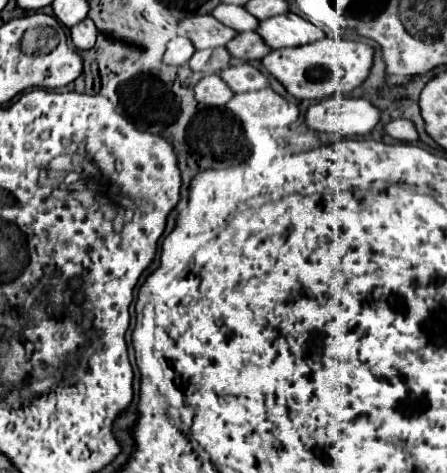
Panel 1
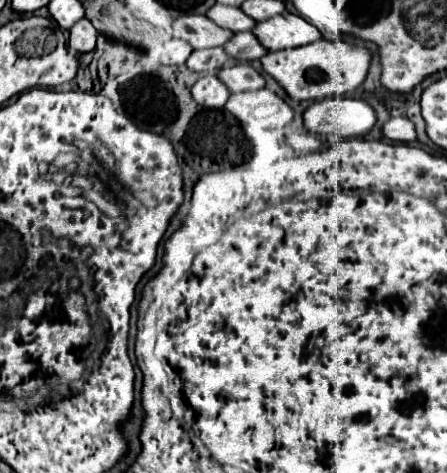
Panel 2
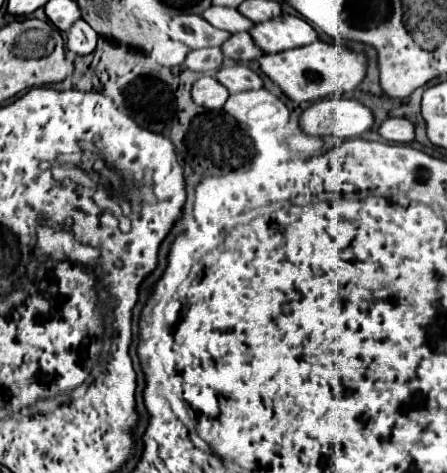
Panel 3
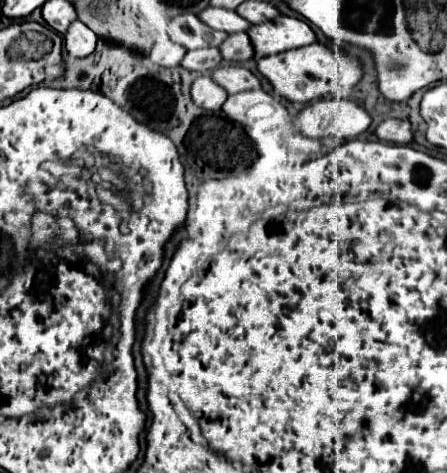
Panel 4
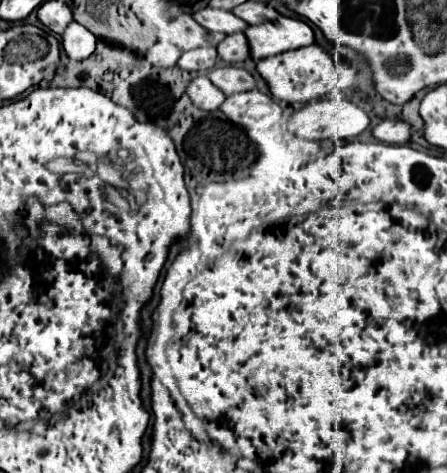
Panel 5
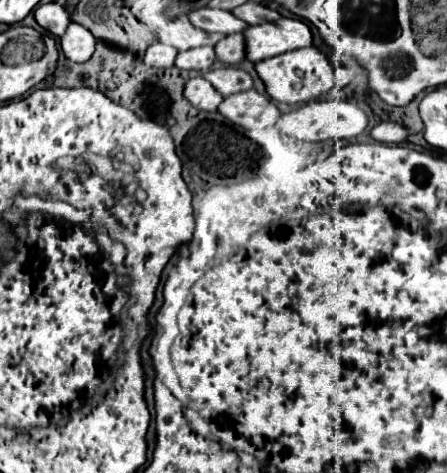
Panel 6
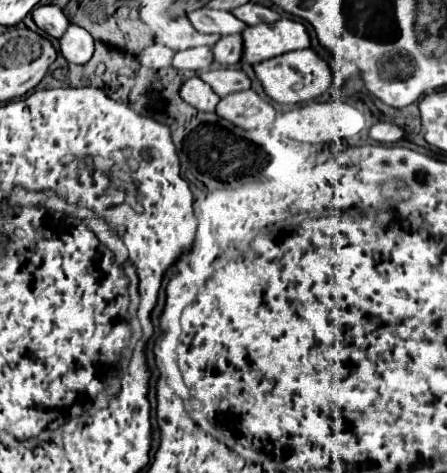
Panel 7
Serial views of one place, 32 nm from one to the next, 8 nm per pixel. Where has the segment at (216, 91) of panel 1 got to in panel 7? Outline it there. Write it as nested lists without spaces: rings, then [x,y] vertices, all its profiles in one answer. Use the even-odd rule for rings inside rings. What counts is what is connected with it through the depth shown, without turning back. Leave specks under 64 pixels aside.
[[[192,76],[188,78],[182,86],[180,86],[180,98],[194,106],[196,110],[202,110],[202,112],[214,112],[216,104],[220,102],[220,96],[216,96],[212,92],[212,88],[208,88],[208,84],[200,82],[198,76]]]

